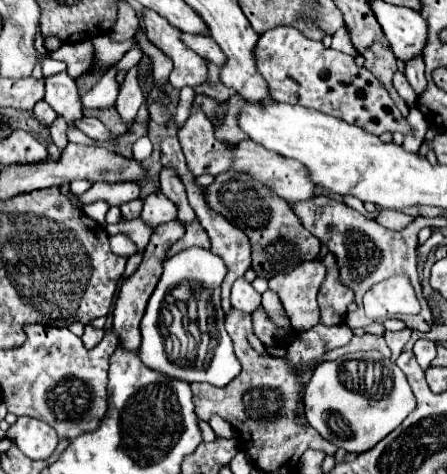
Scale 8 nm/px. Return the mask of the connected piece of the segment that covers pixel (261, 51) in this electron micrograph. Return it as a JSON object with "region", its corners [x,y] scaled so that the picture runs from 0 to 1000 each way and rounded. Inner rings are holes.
{"region":[[[617,57],[617,61],[604,61],[600,70],[591,70],[573,95],[573,133],[577,133],[586,162],[600,171],[604,205],[622,217],[680,222],[694,230],[725,234],[734,243],[770,251],[774,259],[792,259],[810,272],[823,272],[823,281],[832,281],[832,285],[855,285],[859,276],[872,276],[872,281],[895,276],[908,285],[917,276],[913,255],[895,243],[895,234],[886,230],[868,192],[859,192],[859,179],[850,179],[850,171],[841,162],[832,162],[832,154],[823,146],[801,141],[792,133],[792,120],[783,120],[783,116],[770,116],[747,103],[729,103],[716,86],[685,82],[667,61]]]}

